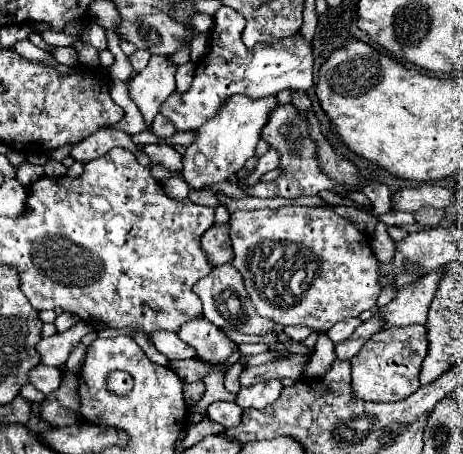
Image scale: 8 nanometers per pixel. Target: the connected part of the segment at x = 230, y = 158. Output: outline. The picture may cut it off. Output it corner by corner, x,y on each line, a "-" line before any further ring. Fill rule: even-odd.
231,96
217,116
207,120
201,128
195,130
195,140
191,146
187,146
187,152
183,156
183,176
185,182
199,190
203,186
223,182
229,176
237,174
245,162
255,154
255,146
261,140
261,130
269,120
269,114
279,106
277,96
267,96
267,98
257,98
249,100
247,96
-
197,156
203,158
205,164
197,164

